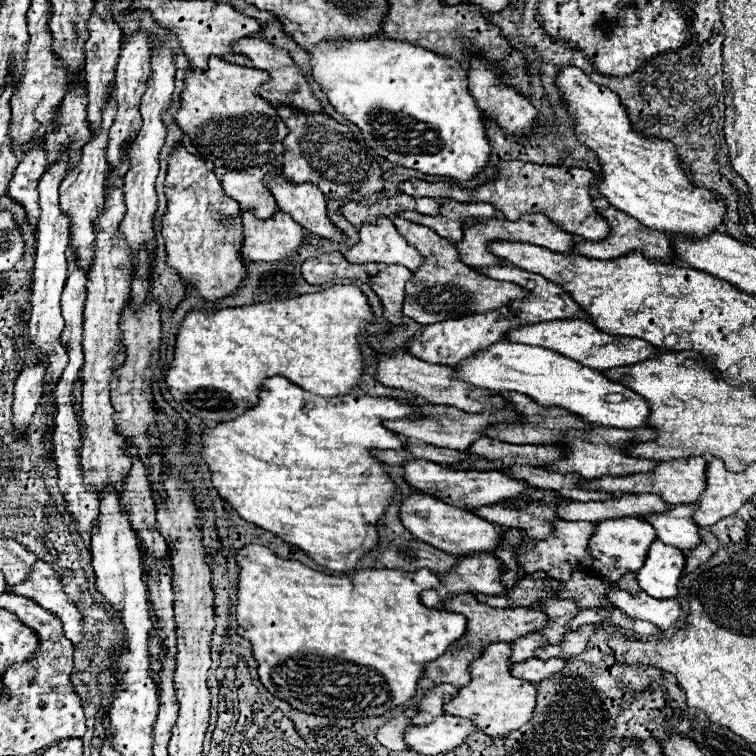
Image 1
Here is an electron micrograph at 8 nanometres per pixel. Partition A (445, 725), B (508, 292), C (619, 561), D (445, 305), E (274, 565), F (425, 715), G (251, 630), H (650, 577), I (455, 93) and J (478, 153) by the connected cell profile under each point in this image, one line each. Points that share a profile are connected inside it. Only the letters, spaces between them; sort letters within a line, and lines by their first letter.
A
B D
C
E G
F
H
I J

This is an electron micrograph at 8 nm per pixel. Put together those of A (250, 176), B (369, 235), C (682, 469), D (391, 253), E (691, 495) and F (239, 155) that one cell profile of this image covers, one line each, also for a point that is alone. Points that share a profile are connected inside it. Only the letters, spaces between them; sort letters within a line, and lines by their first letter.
A
B D
C E
F

